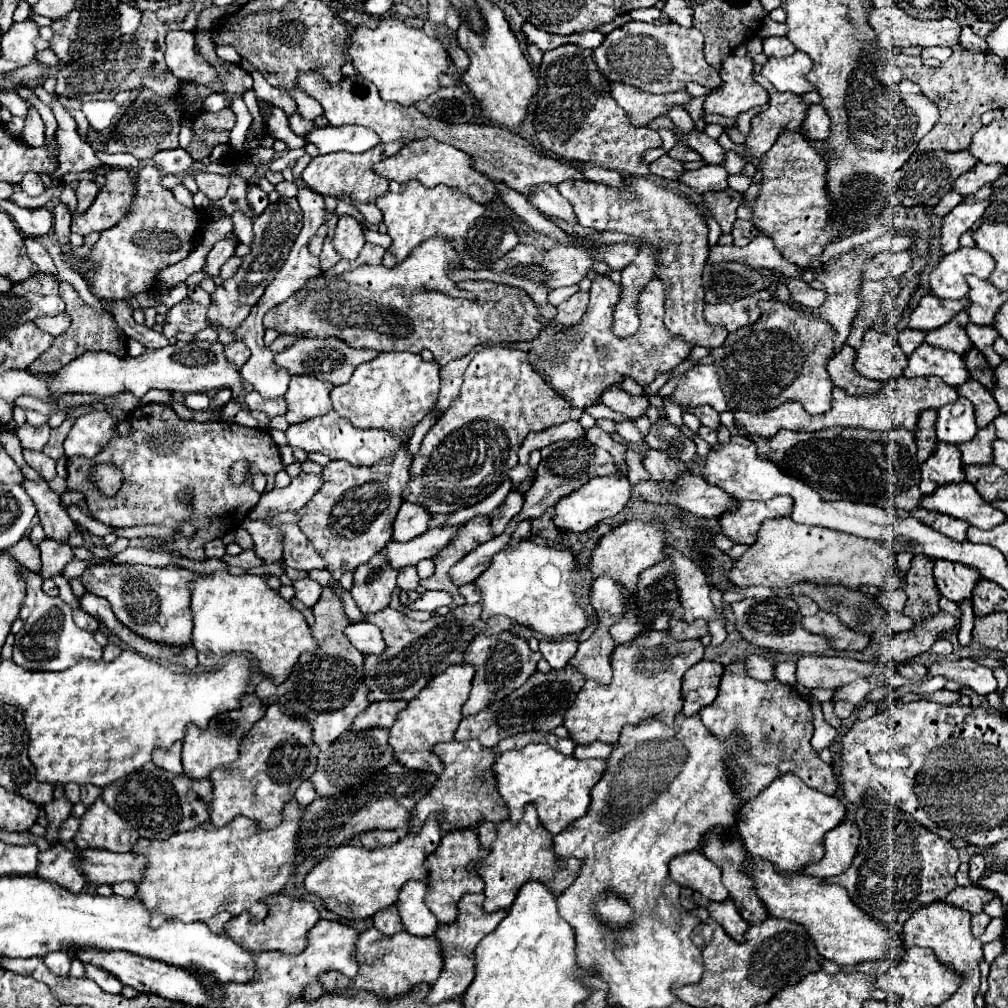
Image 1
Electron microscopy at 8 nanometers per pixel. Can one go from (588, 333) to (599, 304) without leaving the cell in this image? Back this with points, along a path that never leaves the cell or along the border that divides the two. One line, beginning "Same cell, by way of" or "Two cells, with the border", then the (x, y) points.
Same cell, by way of (595, 320)

